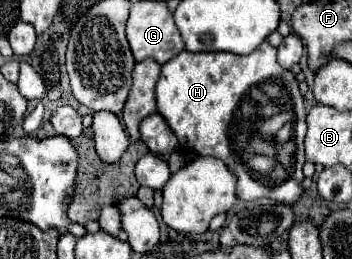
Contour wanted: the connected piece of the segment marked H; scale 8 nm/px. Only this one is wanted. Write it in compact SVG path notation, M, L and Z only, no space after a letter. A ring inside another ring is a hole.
M267 41L249 55L223 51L191 53L181 51L167 61L155 87L157 113L167 121L179 139L179 147L189 147L201 157L217 157L237 177L237 199L273 199L283 205L301 201L305 189L301 181L307 132L304 98L295 75L277 63L277 49ZM289 99L289 101L277 101ZM285 105L293 105L295 123L291 139L285 141L285 167L277 159L273 135L263 133L263 125L273 115L285 115Z

